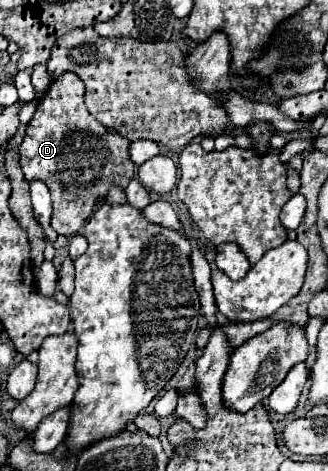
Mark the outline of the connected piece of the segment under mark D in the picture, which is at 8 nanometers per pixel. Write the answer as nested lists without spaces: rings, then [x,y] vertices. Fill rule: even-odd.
[[[65,73],[53,81],[47,97],[39,101],[27,125],[25,139],[19,145],[19,163],[25,179],[39,179],[49,187],[53,199],[51,227],[67,237],[83,229],[95,205],[107,197],[113,185],[125,189],[135,173],[135,165],[129,159],[129,141],[119,133],[107,131],[103,123],[97,123],[83,103],[83,93],[85,85],[73,73]]]

